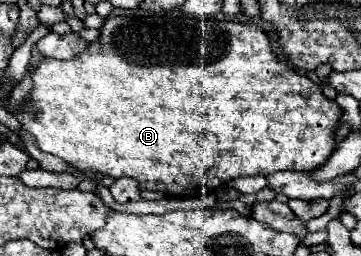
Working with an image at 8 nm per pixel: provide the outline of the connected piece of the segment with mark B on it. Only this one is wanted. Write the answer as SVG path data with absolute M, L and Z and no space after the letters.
M110 16L100 28L100 42L90 44L90 48L76 56L74 60L50 60L44 58L40 66L32 74L34 88L30 92L32 108L24 112L20 118L22 128L34 134L40 150L62 158L80 170L102 172L104 176L120 178L128 176L138 180L140 190L160 190L167 196L203 197L218 186L226 185L240 176L256 176L256 174L274 174L278 170L316 170L320 168L328 156L336 150L336 130L340 126L340 118L344 110L322 94L322 88L314 84L308 76L302 76L292 70L292 66L278 60L272 52L272 44L264 28L256 24L236 24L228 20L214 18L126 18L126 16Z

